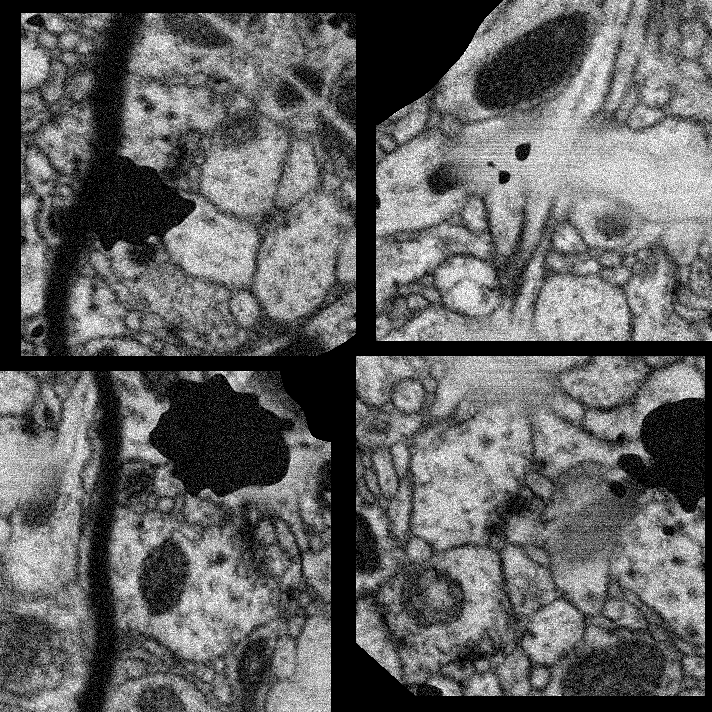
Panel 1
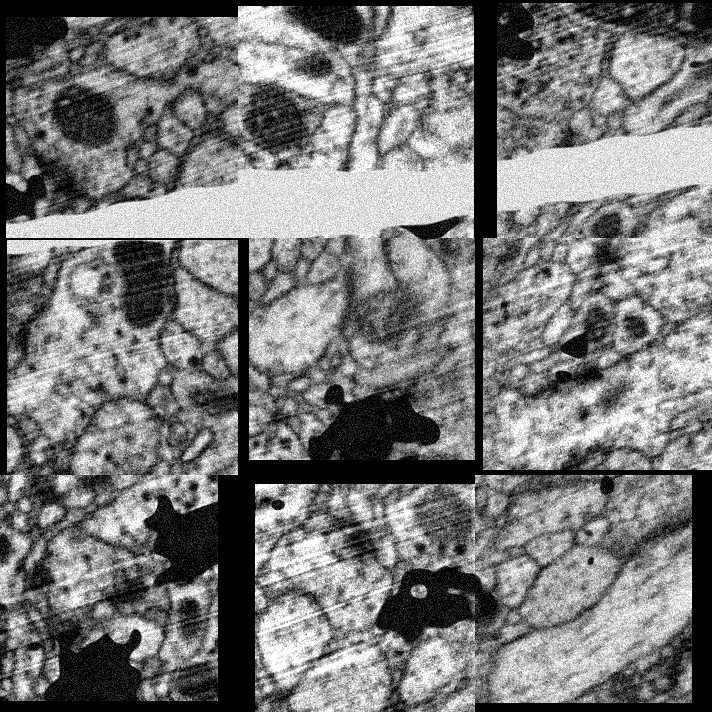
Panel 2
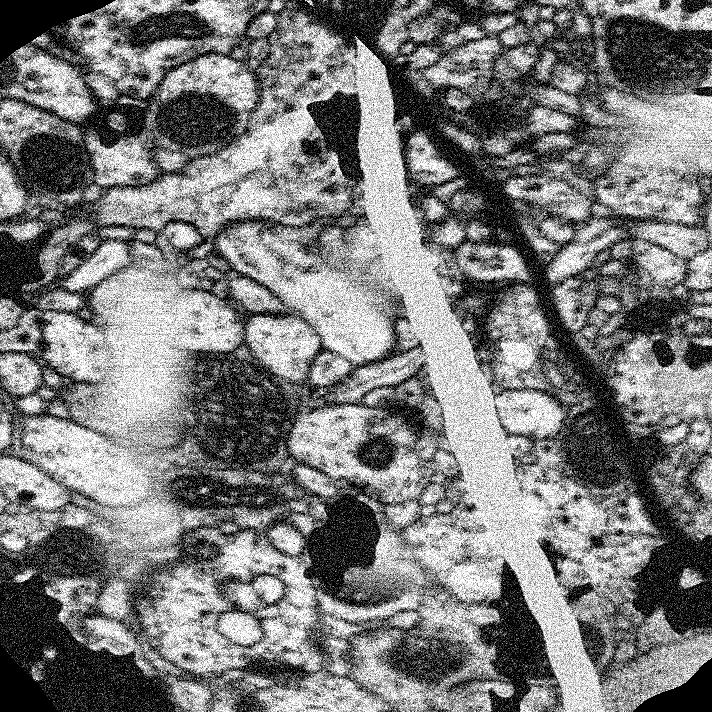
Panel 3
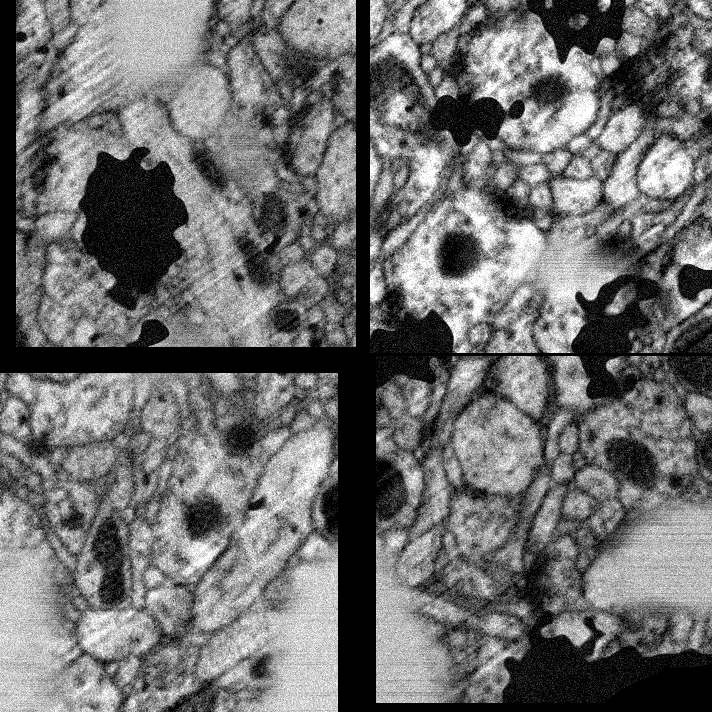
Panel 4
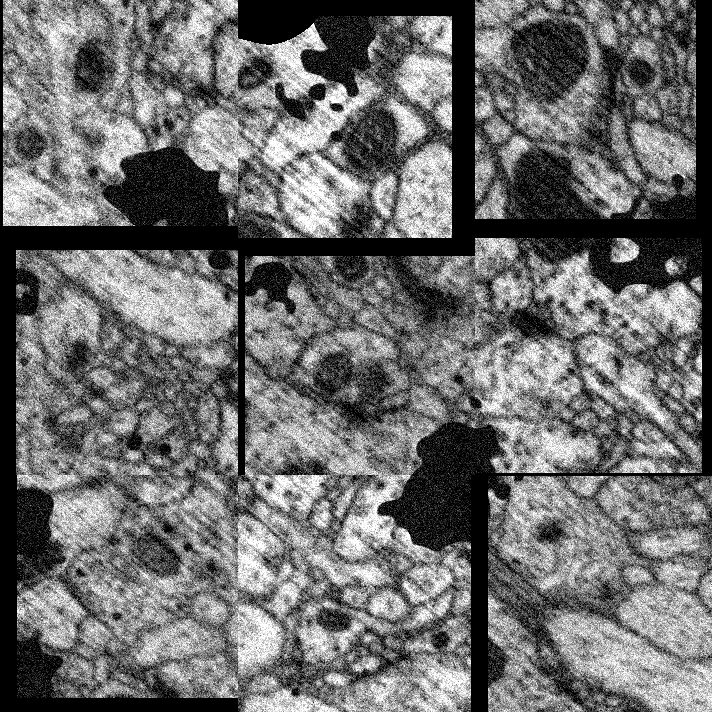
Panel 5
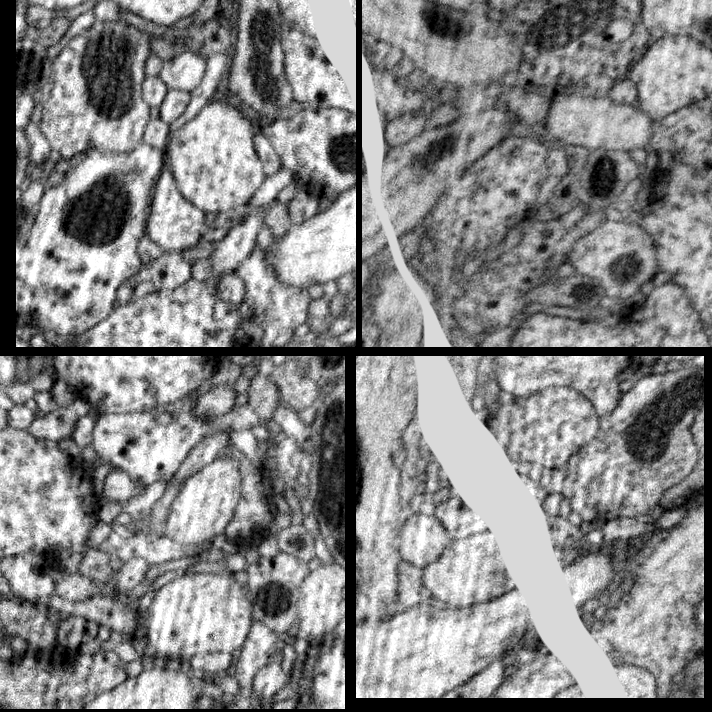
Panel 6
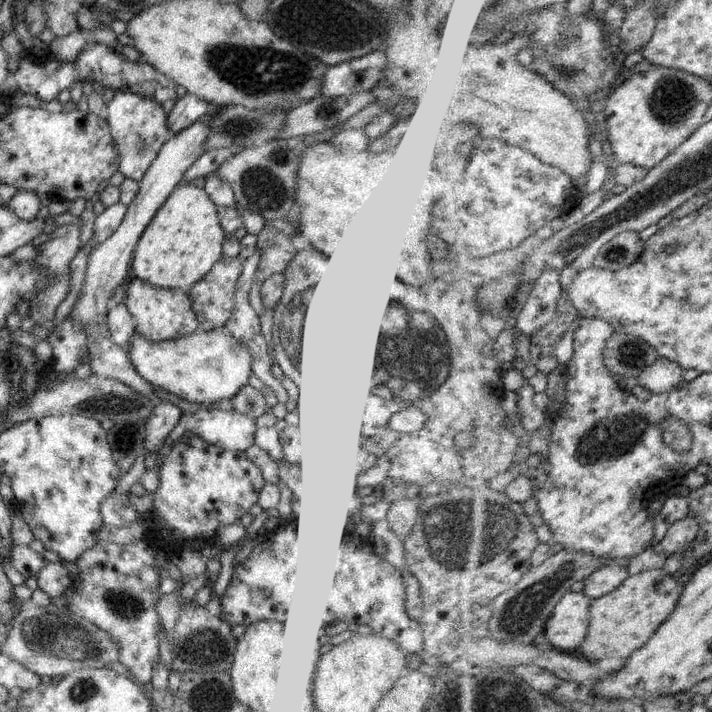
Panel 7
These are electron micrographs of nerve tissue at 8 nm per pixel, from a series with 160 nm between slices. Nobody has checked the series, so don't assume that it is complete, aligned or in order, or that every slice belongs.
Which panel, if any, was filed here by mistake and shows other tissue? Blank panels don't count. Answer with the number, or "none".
3

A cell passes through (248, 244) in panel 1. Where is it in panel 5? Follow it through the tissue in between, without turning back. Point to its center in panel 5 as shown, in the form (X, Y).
(244, 554)

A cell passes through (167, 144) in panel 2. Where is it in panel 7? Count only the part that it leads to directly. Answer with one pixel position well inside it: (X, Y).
(140, 129)

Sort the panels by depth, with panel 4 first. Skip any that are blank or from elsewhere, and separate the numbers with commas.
4, 6, 5, 2, 7, 1

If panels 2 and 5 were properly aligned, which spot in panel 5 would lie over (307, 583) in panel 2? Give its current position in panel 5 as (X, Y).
(224, 37)

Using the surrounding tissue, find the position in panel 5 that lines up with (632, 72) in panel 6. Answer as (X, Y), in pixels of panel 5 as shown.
(79, 607)

